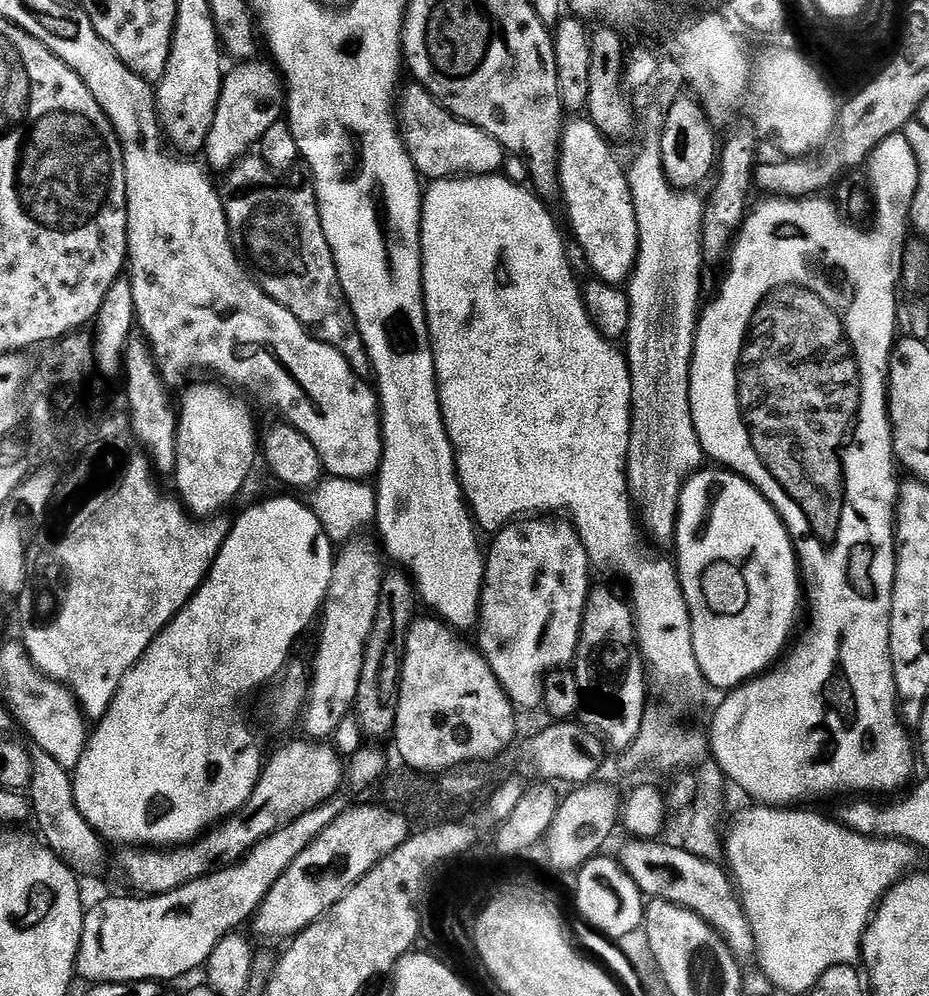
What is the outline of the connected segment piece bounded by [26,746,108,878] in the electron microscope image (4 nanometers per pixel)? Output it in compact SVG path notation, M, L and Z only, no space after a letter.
M32 746L28 748L28 756L32 760L32 777L26 789L31 801L31 819L40 827L39 835L54 855L77 877L100 876L108 868L108 856L104 853L105 841L82 818L82 810L78 810L78 802L74 798L72 785L73 773L57 762L46 750Z

